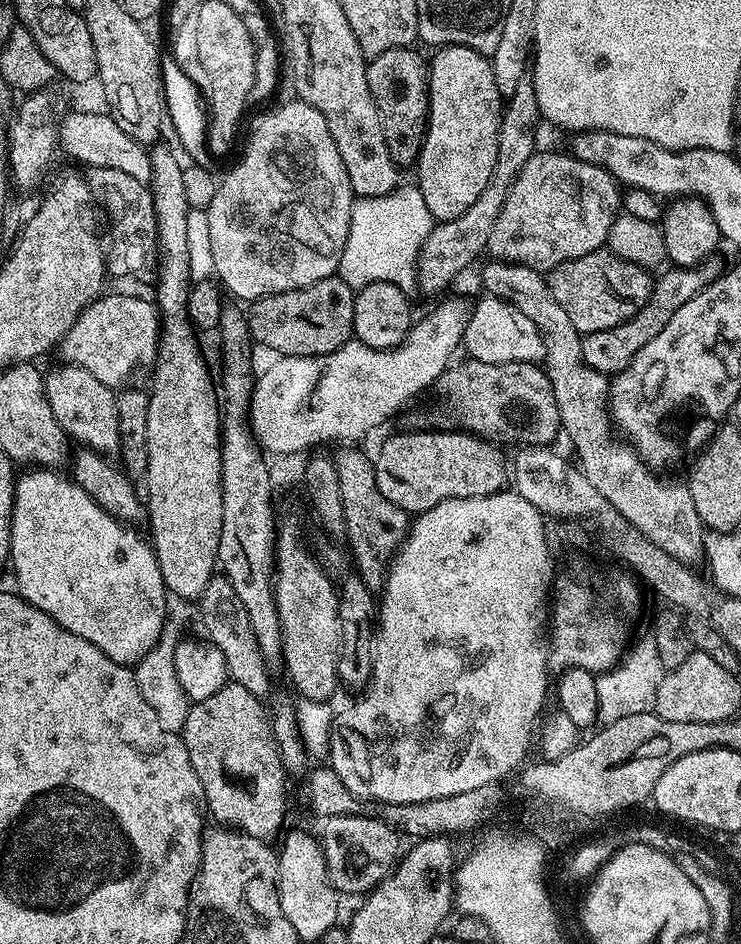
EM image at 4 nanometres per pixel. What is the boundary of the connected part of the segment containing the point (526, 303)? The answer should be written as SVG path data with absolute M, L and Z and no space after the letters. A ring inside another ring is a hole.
M495 258L489 261L484 268L483 291L501 296L522 310L522 314L526 314L526 318L538 326L540 337L544 339L546 351L543 363L558 402L560 427L563 435L572 439L572 448L577 456L575 459L582 474L650 542L687 566L693 563L692 560L699 561L704 550L706 529L700 521L698 510L694 510L694 498L690 498L687 483L671 484L663 480L660 474L644 463L627 439L614 431L608 410L609 377L585 364L580 345L581 333L576 331L574 322L570 322L566 310L554 302L547 279L537 269L524 264L510 264L507 260Z

